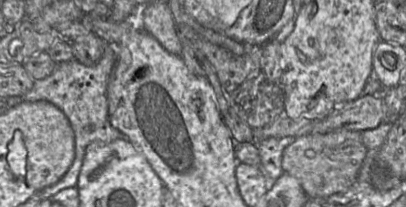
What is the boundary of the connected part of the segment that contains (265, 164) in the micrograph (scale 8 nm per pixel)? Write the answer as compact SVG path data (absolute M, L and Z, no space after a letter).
M296 137L268 138L257 144L261 160L261 168L265 174L267 191L274 182L284 173L282 169L282 154Z

